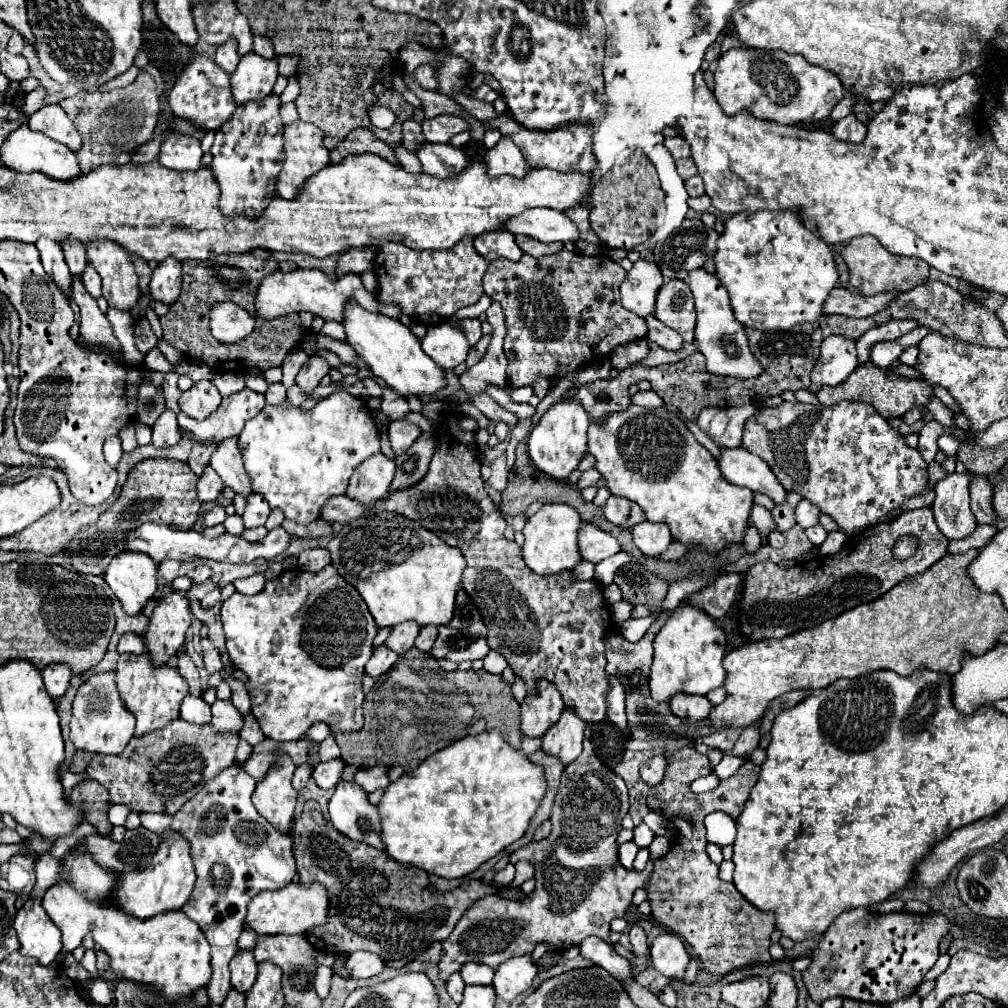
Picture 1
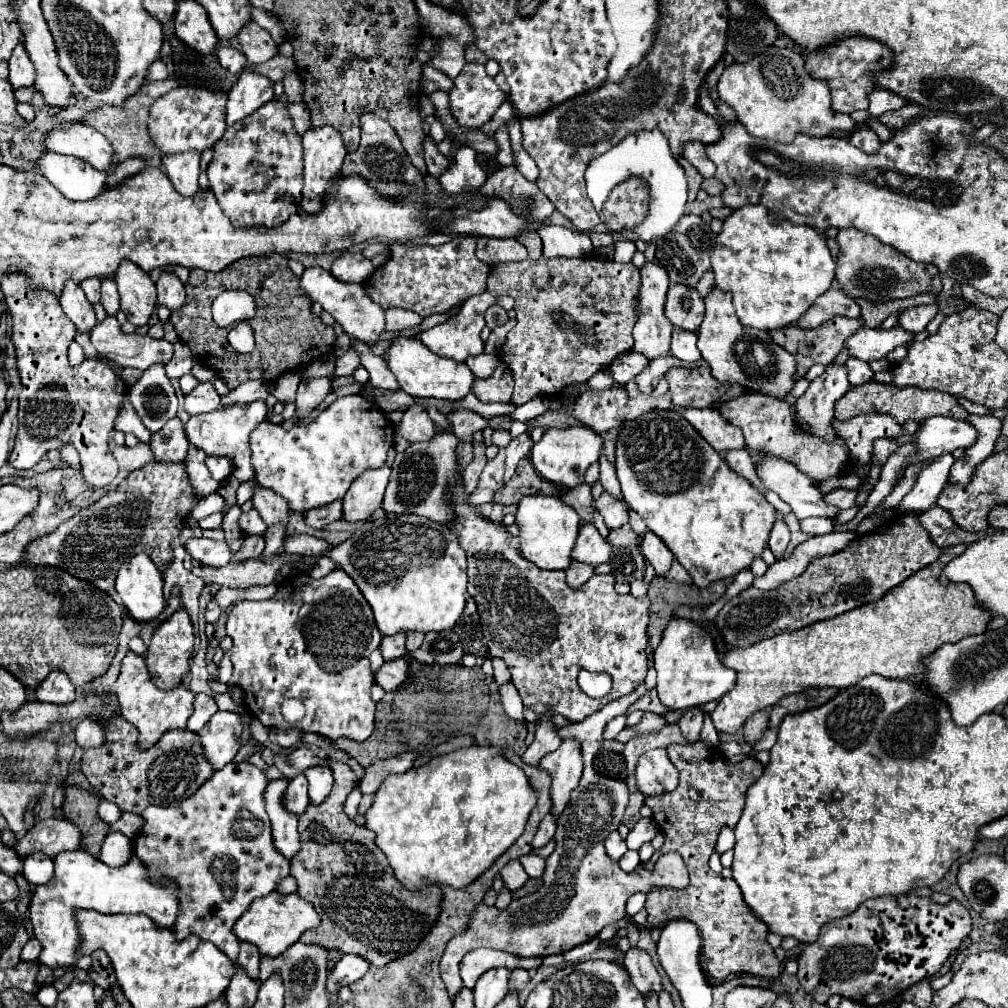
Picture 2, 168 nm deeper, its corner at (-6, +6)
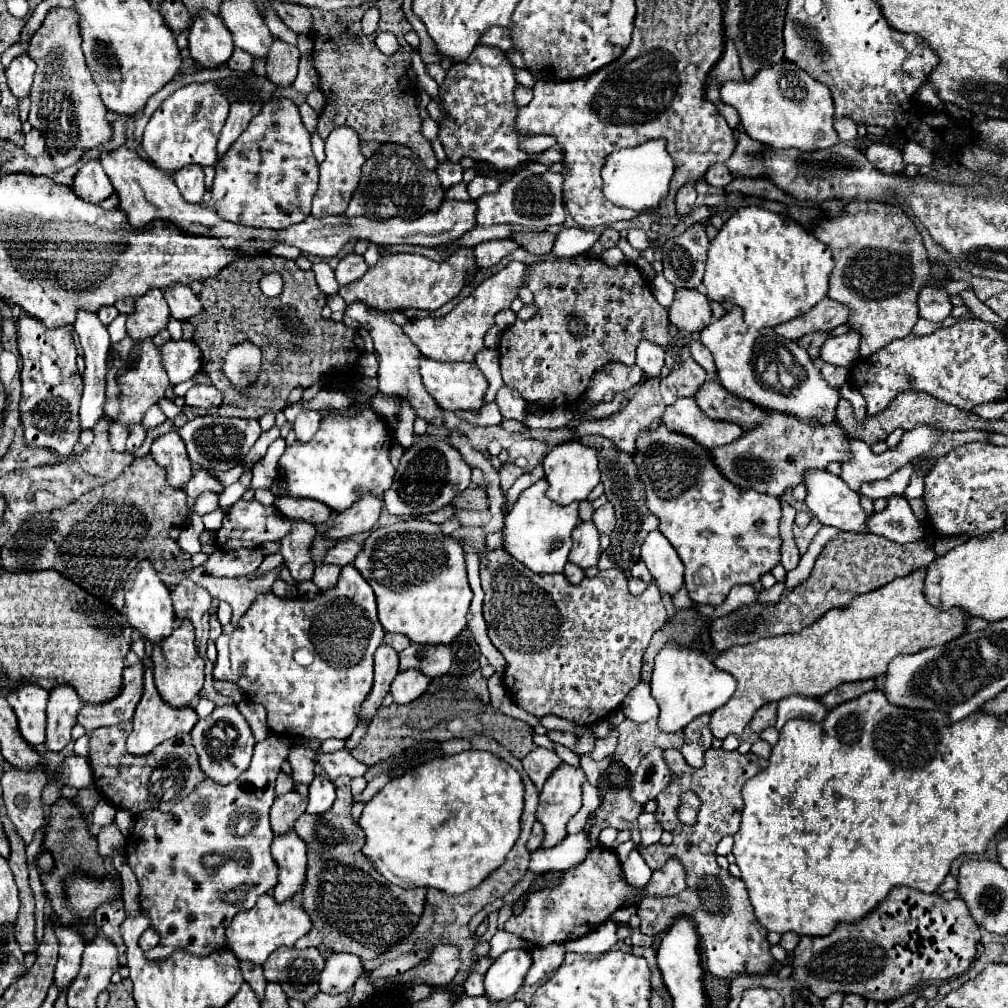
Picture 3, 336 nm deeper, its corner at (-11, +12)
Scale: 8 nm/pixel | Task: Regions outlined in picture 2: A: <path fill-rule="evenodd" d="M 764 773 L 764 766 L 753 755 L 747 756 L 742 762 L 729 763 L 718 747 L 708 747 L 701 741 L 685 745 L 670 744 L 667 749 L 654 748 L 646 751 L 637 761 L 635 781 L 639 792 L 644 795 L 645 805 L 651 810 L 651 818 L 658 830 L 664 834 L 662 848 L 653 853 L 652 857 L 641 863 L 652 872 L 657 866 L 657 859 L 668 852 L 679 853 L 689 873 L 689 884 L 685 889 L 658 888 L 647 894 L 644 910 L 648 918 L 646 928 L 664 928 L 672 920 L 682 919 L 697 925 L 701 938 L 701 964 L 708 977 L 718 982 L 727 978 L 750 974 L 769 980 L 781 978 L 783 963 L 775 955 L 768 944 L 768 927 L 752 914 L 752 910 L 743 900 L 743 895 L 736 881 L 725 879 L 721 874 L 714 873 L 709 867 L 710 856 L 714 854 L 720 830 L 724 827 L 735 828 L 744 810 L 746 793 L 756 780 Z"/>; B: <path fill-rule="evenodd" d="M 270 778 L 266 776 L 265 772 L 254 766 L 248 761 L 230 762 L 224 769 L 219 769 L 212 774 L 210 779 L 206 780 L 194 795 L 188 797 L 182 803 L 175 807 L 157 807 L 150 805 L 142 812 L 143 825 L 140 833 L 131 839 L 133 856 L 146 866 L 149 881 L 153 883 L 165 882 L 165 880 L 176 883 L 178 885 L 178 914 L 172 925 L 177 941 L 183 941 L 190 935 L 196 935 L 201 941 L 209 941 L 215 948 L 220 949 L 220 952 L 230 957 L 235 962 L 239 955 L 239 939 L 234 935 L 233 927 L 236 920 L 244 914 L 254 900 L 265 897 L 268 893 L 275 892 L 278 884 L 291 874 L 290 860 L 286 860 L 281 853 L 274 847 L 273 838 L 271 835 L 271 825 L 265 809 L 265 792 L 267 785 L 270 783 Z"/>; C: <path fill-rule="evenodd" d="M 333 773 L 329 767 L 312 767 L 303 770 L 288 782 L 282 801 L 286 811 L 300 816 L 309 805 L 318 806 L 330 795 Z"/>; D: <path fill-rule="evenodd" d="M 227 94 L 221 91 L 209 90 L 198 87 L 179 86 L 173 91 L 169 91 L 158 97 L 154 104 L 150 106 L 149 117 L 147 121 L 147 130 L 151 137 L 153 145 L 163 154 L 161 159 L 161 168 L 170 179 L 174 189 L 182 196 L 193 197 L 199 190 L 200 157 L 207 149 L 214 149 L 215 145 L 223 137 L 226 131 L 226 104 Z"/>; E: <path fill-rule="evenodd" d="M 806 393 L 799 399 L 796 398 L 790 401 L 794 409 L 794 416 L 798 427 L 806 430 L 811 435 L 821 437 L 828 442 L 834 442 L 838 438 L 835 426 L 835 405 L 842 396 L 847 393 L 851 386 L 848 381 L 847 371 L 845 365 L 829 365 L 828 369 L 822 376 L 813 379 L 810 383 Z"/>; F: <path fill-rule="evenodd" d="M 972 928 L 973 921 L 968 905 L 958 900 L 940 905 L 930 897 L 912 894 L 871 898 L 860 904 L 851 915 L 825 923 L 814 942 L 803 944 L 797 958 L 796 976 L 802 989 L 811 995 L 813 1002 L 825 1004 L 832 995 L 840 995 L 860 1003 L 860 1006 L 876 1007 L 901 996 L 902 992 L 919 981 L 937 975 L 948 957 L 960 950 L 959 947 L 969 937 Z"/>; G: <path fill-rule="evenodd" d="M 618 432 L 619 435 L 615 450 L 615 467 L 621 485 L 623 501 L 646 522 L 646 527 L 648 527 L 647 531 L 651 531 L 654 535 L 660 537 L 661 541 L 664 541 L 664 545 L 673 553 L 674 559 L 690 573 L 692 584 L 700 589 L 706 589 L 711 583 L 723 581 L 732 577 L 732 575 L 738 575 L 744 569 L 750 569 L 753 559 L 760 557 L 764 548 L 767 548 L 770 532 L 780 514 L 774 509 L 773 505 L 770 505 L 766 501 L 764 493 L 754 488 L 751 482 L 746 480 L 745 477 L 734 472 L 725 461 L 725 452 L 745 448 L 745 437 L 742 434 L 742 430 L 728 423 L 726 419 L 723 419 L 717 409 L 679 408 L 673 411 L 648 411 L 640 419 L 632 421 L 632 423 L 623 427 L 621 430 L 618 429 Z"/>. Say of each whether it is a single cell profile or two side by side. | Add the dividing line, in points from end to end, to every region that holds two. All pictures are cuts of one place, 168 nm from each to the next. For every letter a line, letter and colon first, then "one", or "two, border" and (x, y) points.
A: two, border (667, 749), (668, 759), (678, 773), (678, 784), (672, 790), (645, 798)
B: one
C: two, border (301, 772), (306, 779), (307, 795), (311, 803)
D: two, border (200, 154), (197, 151), (185, 150), (183, 152), (163, 155)
E: one
F: one
G: two, border (678, 409), (681, 416), (718, 453), (723, 455)

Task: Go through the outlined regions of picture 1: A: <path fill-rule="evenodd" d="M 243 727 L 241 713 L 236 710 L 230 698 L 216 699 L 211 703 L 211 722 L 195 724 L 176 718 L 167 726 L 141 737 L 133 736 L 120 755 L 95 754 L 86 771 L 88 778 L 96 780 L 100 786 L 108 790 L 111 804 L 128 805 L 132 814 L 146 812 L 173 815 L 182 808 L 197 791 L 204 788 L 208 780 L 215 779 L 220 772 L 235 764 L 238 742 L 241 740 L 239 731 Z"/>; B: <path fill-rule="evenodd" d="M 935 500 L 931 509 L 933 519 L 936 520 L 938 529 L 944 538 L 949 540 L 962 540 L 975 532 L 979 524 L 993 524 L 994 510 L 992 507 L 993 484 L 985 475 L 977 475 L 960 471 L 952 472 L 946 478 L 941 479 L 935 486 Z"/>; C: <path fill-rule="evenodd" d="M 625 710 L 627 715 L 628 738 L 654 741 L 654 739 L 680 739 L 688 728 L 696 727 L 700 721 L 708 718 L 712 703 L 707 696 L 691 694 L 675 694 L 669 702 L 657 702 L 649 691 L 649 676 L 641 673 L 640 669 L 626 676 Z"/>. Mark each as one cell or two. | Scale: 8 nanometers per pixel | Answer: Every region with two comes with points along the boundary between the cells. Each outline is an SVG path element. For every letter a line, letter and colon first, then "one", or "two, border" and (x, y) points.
A: two, border (211, 721), (212, 727), (215, 730), (238, 732)
B: two, border (971, 474), (968, 484), (968, 504), (972, 514), (979, 523)
C: two, border (669, 702), (669, 708), (674, 714), (699, 722)

